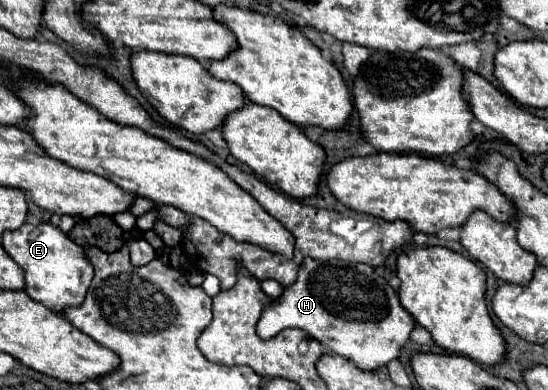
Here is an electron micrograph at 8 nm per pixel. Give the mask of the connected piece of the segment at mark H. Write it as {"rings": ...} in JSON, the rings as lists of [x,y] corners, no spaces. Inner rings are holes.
{"rings":[[[307,258],[299,266],[297,280],[263,310],[257,322],[257,334],[269,340],[285,328],[299,328],[327,346],[327,350],[355,362],[361,370],[377,370],[399,358],[413,326],[413,316],[403,310],[397,292],[371,266]]]}

